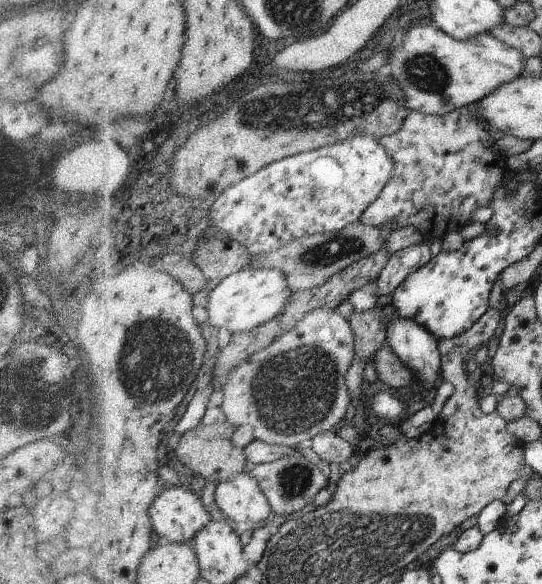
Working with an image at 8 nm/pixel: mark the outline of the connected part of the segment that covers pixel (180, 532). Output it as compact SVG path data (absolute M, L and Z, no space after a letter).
M165 485L165 488L166 492L159 495L150 509L154 528L163 542L193 545L199 532L213 521L213 515L191 488L183 485Z

